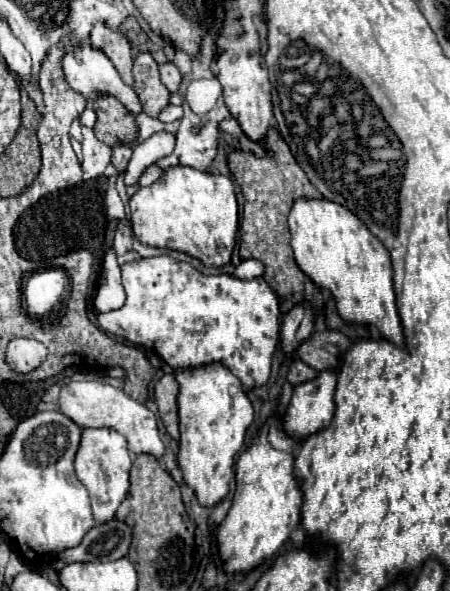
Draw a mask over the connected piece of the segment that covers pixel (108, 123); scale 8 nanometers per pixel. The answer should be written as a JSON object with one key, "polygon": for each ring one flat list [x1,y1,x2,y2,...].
{"polygon":[[109,94,99,96,93,102,93,110,97,114,95,136,103,144,107,146,115,146,119,142,133,144,133,138,137,134,135,118,121,106,121,102,117,102,117,98]]}

